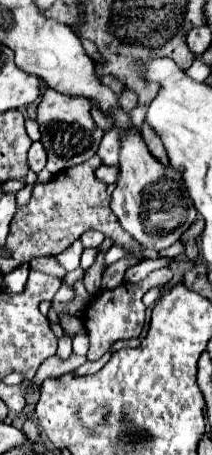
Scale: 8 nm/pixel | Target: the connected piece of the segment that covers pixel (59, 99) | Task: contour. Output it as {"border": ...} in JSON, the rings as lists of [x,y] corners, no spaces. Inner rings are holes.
{"border":[[[49,87],[45,89],[43,101],[37,109],[37,123],[41,125],[41,135],[43,135],[41,143],[49,157],[47,171],[53,175],[73,165],[89,161],[97,153],[97,147],[105,135],[105,131],[97,127],[97,123],[91,117],[91,101],[79,97],[67,97]]]}

